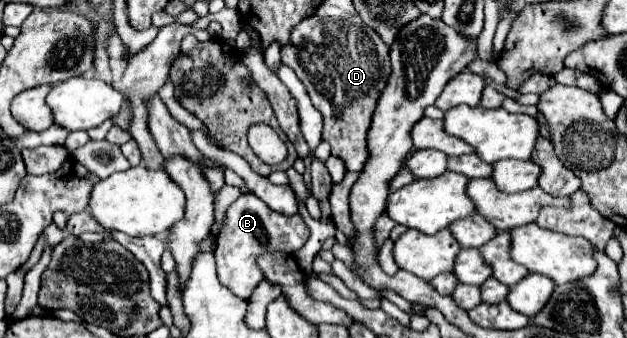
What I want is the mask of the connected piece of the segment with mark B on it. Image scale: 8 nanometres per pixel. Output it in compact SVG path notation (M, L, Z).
M253 193L241 195L229 209L223 221L223 229L217 237L215 261L217 261L217 275L219 281L229 287L237 297L247 299L257 283L263 279L263 271L257 265L257 257L269 251L283 251L293 255L299 251L305 241L309 239L309 227L299 215L279 215L271 211L259 197Z

